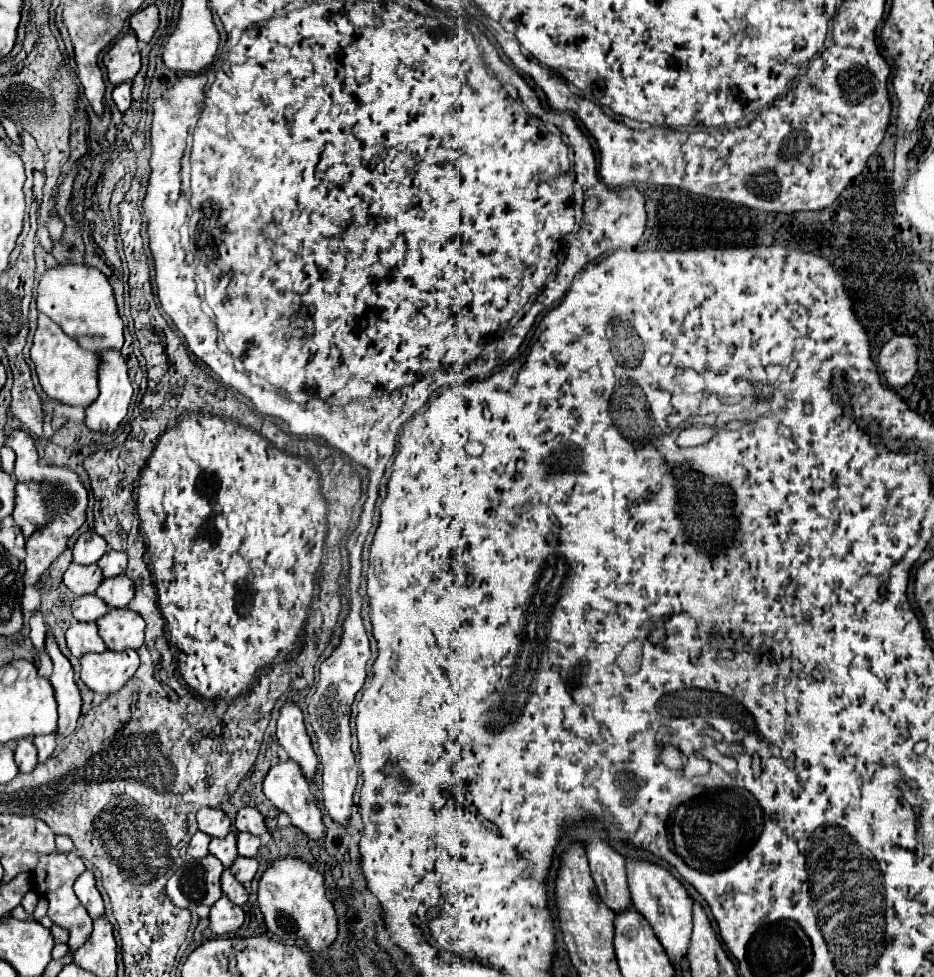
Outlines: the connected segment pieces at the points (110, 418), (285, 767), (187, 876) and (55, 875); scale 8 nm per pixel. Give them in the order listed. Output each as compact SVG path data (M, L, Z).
M101 352L99 398L85 410L85 426L93 432L113 434L127 416L133 388L121 352Z
M277 762L271 766L269 774L265 776L265 782L263 782L263 792L265 796L273 802L273 806L277 806L279 810L287 812L291 822L303 830L309 838L321 838L323 836L323 820L321 820L321 812L315 804L315 796L311 794L311 784L307 782L307 778L303 776L303 770L299 768L297 762Z
M205 856L193 866L185 866L177 870L167 886L165 894L177 908L189 908L193 902L201 902L211 906L223 894L219 876L223 872L223 864L215 856Z
M53 852L53 854L45 854L39 858L35 870L31 872L31 886L33 892L37 892L39 896L49 900L49 912L47 916L51 918L53 924L65 928L69 932L69 948L75 952L77 948L81 948L81 944L85 944L85 940L91 936L93 932L93 920L89 918L89 914L85 912L85 908L79 904L75 892L73 892L73 884L75 880L81 876L81 872L85 872L85 864L81 858L69 860L69 854L61 854L61 852Z

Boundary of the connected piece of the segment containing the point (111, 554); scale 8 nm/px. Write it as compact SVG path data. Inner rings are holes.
M107 550L97 564L103 570L103 576L105 578L113 578L113 576L125 572L125 568L127 568L127 556L125 556L125 552Z

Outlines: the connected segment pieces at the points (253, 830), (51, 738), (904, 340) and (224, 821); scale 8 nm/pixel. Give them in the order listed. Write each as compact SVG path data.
M245 806L245 808L241 808L241 810L237 812L237 816L235 816L235 826L237 826L237 830L249 832L249 834L253 834L253 836L261 836L261 834L267 832L263 814L261 814L259 810L255 810L255 808L249 808L249 806Z
M55 732L49 734L49 736L37 736L33 740L33 744L37 748L37 758L39 758L39 764L41 764L41 762L45 762L53 754L53 750L57 746L57 736L55 736Z
M893 336L879 352L877 370L891 388L903 388L917 372L917 346L909 336Z
M201 808L197 812L197 822L199 822L201 832L215 836L215 838L225 838L231 826L231 820L221 808Z

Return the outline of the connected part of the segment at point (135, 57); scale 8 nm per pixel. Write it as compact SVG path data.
M133 32L123 34L103 56L103 64L113 84L133 80L141 68L141 50L137 46L137 36L133 36Z

